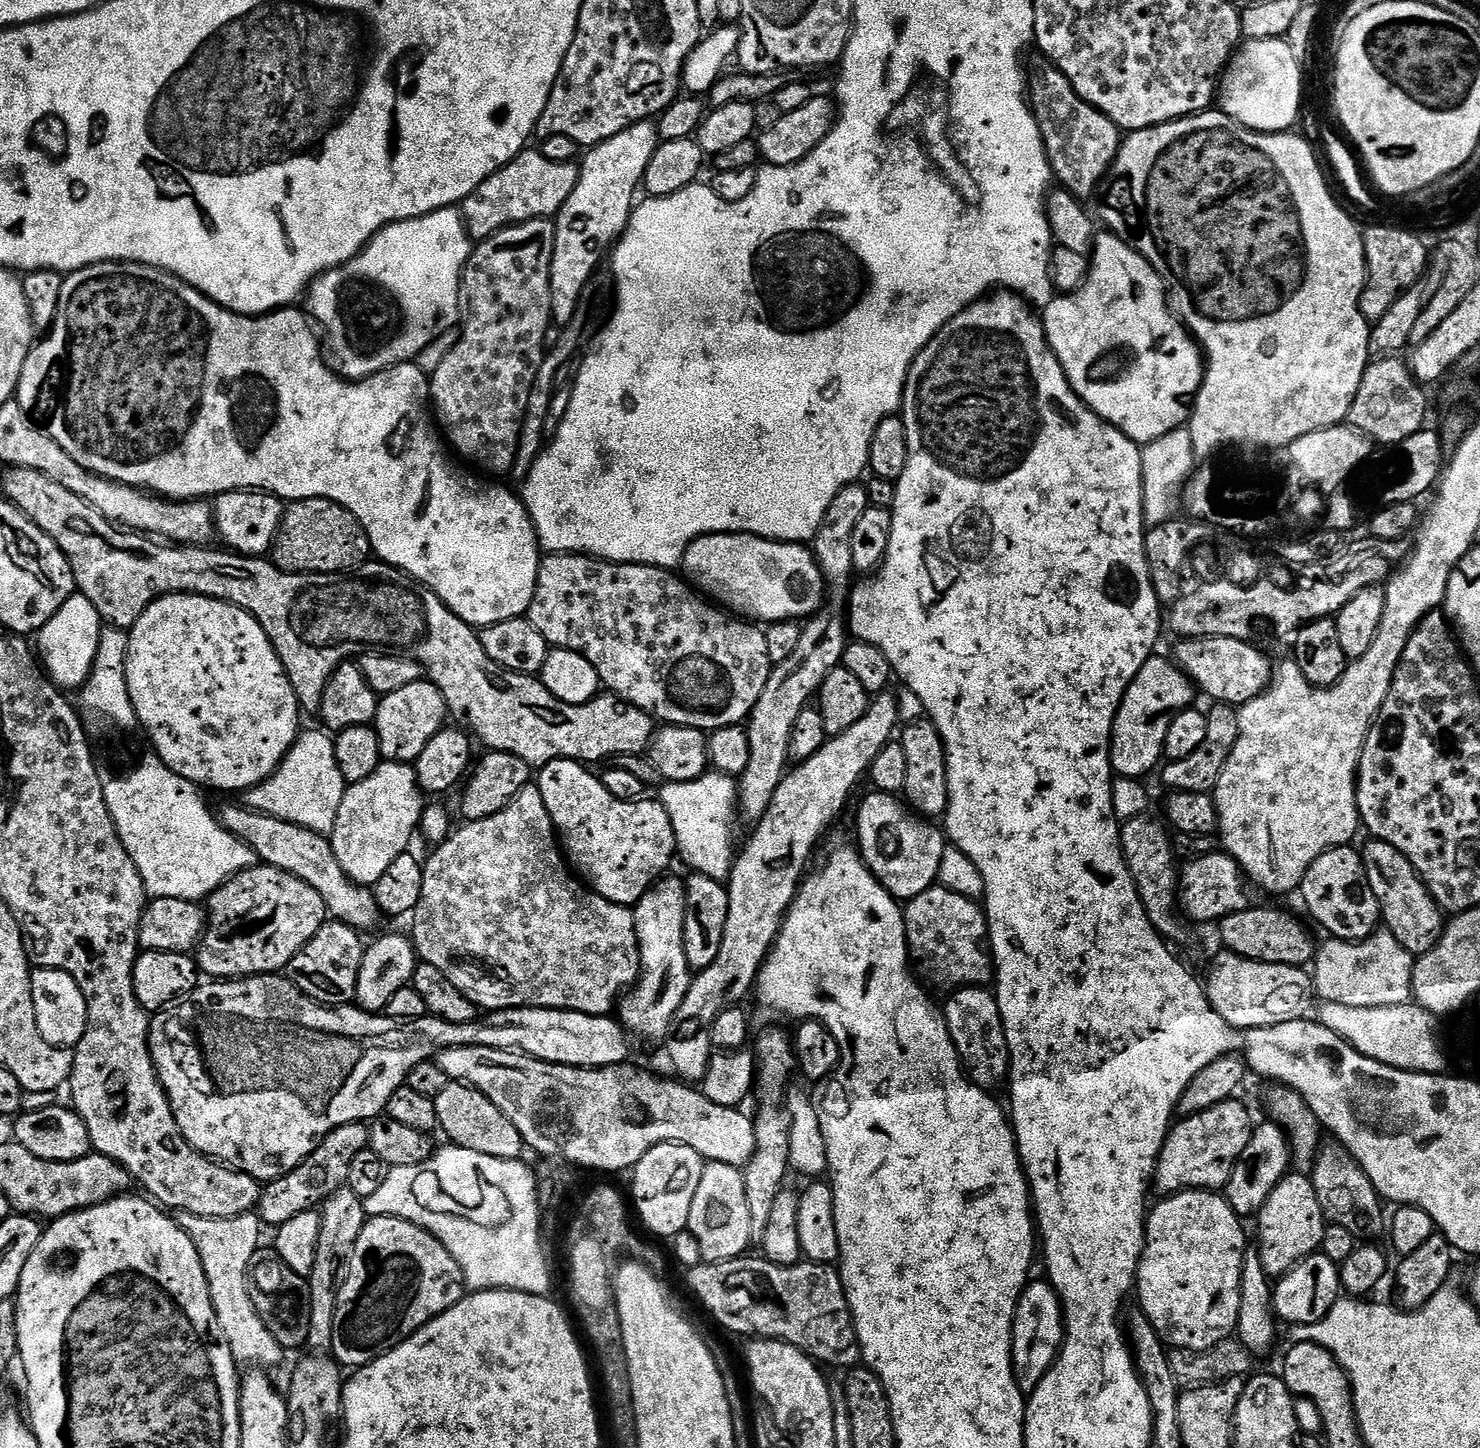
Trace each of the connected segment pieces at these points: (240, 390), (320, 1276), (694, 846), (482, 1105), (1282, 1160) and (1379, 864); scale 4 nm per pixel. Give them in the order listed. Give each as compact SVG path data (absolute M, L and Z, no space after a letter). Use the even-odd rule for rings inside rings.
M119 260L91 264L65 275L62 311L45 335L49 336L41 344L39 341L28 353L22 366L20 385L16 387L15 399L19 400L22 410L26 410L37 424L46 429L48 436L54 438L54 442L58 442L58 446L62 446L62 450L74 458L74 462L78 462L78 466L103 476L105 480L116 480L120 484L129 484L131 488L143 488L169 500L215 498L221 492L245 490L270 492L285 502L310 498L333 500L350 510L354 518L358 518L366 530L373 553L383 563L391 568L399 568L415 583L431 590L458 618L477 629L521 619L534 598L542 559L540 539L536 537L536 527L523 499L517 493L515 496L508 488L491 488L486 481L479 480L484 479L479 475L476 477L463 472L444 453L445 445L430 411L430 376L420 369L419 363L399 364L367 376L364 380L345 380L328 367L321 341L317 333L316 336L312 333L313 325L309 317L304 317L298 309L299 307L289 306L266 316L239 316L236 312L218 306L197 288L174 274L165 272L163 268ZM192 388L200 388L200 409L193 420Z
M346 1186L339 1188L330 1198L326 1198L318 1209L320 1213L320 1233L318 1234L318 1254L314 1254L314 1270L306 1277L312 1305L310 1306L310 1334L307 1347L313 1353L324 1354L332 1347L334 1338L334 1310L338 1277L342 1265L354 1250L354 1242L358 1242L358 1234L364 1229L364 1202Z
M709 770L694 782L665 783L659 789L659 803L663 804L674 826L676 851L698 876L727 881L738 855L737 845L732 845L732 827L738 821L738 784L733 777Z
M449 1082L446 1090L442 1090L435 1101L439 1131L444 1131L455 1147L478 1150L478 1154L490 1154L490 1158L521 1159L520 1151L526 1148L522 1134L514 1130L506 1114L502 1114L502 1110L498 1110L498 1106L494 1106L494 1102L490 1102L490 1098L483 1096L479 1090L469 1088L467 1084Z
M1271 1122L1257 1123L1252 1129L1250 1142L1246 1142L1246 1150L1238 1158L1228 1183L1222 1189L1222 1195L1228 1205L1241 1218L1259 1217L1262 1206L1266 1206L1266 1198L1274 1194L1274 1190L1289 1175L1292 1164L1292 1152L1288 1148L1288 1135L1278 1125Z
M1372 838L1369 841L1362 848L1362 855L1366 878L1370 878L1370 890L1374 890L1374 898L1378 898L1383 927L1390 934L1394 934L1394 938L1398 938L1398 942L1402 942L1402 946L1406 946L1406 950L1413 957L1425 956L1440 941L1446 913L1434 902L1428 892L1428 885L1401 852L1381 840Z

